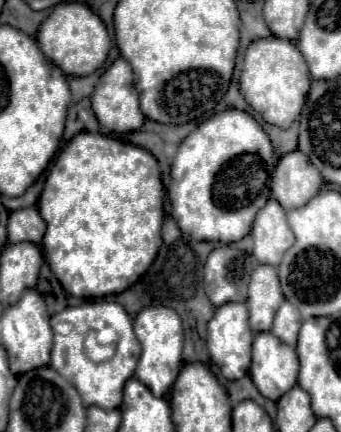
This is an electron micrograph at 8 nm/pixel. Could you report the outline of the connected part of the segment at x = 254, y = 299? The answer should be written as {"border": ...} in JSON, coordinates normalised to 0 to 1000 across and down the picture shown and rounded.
{"border":[[[760,613],[736,632],[730,650],[730,752],[742,766],[789,766],[801,734],[830,701],[830,674],[818,660],[812,623],[801,613]]]}

